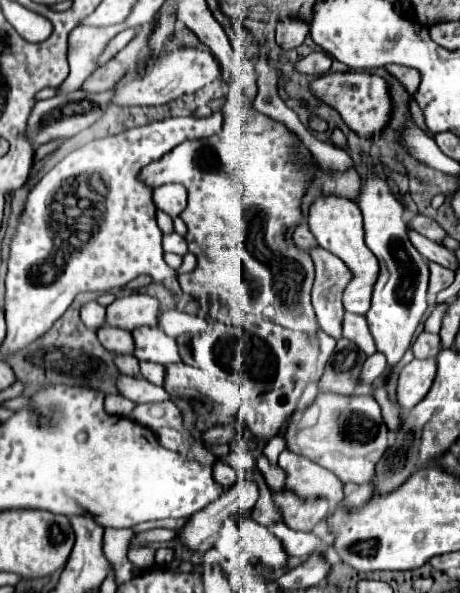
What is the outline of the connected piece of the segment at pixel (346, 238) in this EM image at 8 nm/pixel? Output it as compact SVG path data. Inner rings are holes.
M334 195L320 197L310 207L310 215L308 215L306 221L308 221L310 231L316 237L318 245L322 249L328 249L336 257L340 257L344 261L344 265L348 269L352 269L352 281L344 289L344 297L342 297L344 309L350 311L350 313L366 315L366 311L370 309L370 297L372 297L372 289L374 289L374 277L378 277L378 259L364 245L362 213L360 213L358 205L354 201L350 201L350 199L344 199L344 197L334 197Z

